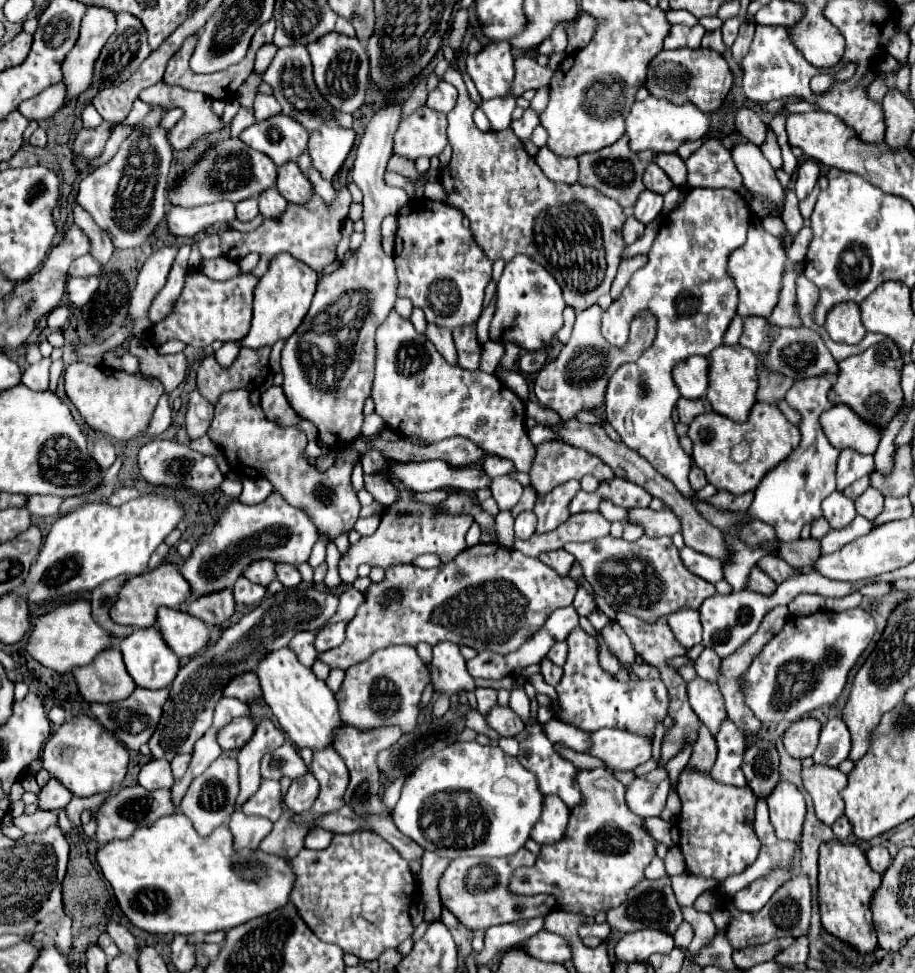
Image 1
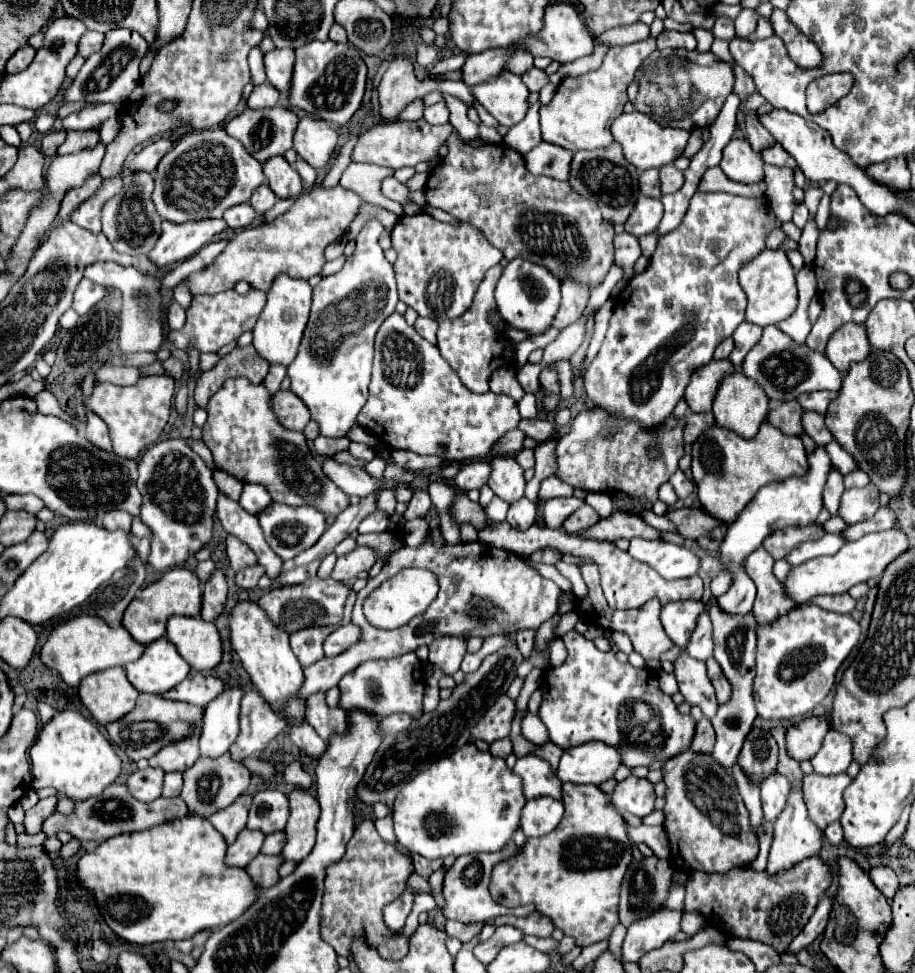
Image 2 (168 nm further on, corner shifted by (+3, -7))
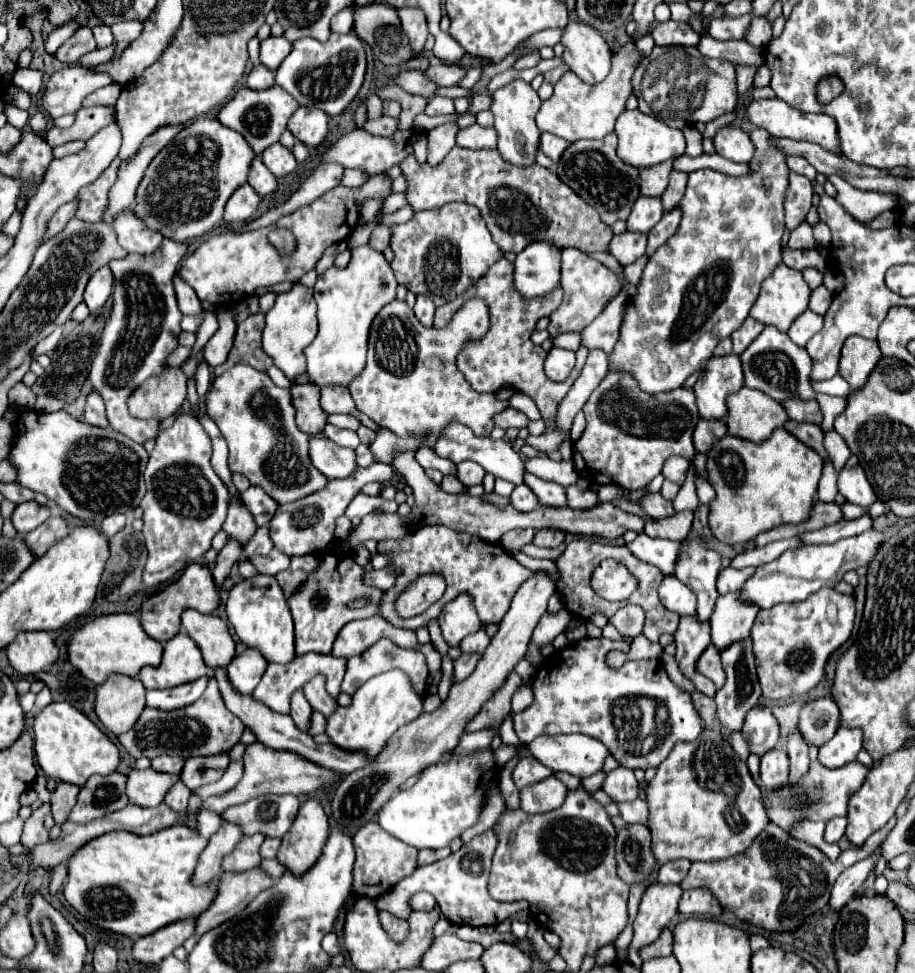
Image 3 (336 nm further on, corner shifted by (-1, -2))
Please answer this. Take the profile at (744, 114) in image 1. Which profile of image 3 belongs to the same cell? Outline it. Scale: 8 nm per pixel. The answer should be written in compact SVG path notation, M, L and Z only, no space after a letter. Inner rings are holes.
M789 156L789 158L787 158L787 166L789 166L793 172L797 172L797 174L809 178L809 180L815 180L815 174L817 174L817 172L813 170L813 166L811 166L805 158L801 158L801 156Z

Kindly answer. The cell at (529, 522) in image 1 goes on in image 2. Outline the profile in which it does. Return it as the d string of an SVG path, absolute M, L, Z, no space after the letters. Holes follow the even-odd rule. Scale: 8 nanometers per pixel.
M523 497L523 499L515 501L515 503L511 503L509 513L507 513L507 521L515 529L525 531L525 529L529 529L535 523L535 519L537 519L537 507L535 507L533 501Z

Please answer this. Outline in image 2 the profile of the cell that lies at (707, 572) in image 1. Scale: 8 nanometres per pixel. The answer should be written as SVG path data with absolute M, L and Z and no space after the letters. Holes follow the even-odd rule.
M633 539L629 545L629 555L651 565L665 579L693 577L699 573L699 557L685 547L667 541L647 541Z

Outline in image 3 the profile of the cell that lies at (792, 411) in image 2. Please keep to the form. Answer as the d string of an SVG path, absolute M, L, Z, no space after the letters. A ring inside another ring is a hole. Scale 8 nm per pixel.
M789 420L789 422L785 424L785 428L787 428L797 440L801 440L801 442L807 444L809 448L813 448L825 462L831 462L829 456L827 456L827 452L825 452L825 448L823 448L823 432L821 432L819 426L815 426L815 424L801 424L801 422Z

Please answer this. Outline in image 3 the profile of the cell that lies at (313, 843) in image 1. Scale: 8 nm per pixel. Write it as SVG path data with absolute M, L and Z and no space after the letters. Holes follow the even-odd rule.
M311 798L307 800L293 822L293 828L283 836L277 860L293 874L303 876L319 860L329 836L327 814L321 804Z

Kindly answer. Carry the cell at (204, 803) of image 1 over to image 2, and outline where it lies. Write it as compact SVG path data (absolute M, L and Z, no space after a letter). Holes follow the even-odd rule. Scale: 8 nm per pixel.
M225 753L217 759L197 759L197 763L183 773L183 779L185 783L183 783L181 799L185 799L191 815L207 819L211 817L211 813L217 813L219 809L229 807L241 793L247 791L251 773L243 763L233 761L231 755Z

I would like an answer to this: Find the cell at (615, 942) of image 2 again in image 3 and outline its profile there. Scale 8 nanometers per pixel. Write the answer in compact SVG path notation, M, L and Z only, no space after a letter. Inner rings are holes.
M703 728L701 736L693 742L681 742L675 744L673 752L665 758L665 762L659 764L655 778L647 784L647 806L649 806L649 830L653 834L653 856L657 860L656 867L647 882L633 884L630 887L628 898L629 924L632 924L637 914L637 906L648 884L657 880L657 872L665 862L687 858L691 862L695 860L723 860L729 856L735 856L749 848L749 844L763 832L763 828L769 824L769 818L765 814L765 806L761 800L761 790L755 784L753 776L749 774L749 768L739 756L733 752L731 742L725 740L717 730Z

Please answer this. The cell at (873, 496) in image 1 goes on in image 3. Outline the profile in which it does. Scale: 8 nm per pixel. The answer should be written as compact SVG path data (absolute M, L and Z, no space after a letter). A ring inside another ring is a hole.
M861 466L843 468L839 472L839 482L837 484L839 484L839 492L853 504L869 508L877 500Z

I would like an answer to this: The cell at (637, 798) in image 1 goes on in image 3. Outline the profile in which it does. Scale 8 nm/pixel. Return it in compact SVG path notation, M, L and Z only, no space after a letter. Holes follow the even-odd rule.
M615 768L607 774L605 778L605 784L601 786L601 790L613 800L613 802L629 802L629 800L635 800L637 798L637 780L633 776L633 770L629 768Z

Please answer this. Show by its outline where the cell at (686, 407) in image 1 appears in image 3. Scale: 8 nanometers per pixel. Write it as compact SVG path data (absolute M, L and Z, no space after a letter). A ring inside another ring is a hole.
M701 418L695 432L693 432L693 442L695 450L705 454L709 448L715 444L715 440L721 440L727 434L727 426L723 420L705 420Z

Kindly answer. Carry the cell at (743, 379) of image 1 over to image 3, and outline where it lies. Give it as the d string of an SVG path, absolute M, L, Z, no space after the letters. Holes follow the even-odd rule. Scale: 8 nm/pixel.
M745 386L729 396L727 406L729 434L749 442L767 440L775 428L781 428L789 420L785 408L777 404L777 400L769 400L765 392L753 392Z

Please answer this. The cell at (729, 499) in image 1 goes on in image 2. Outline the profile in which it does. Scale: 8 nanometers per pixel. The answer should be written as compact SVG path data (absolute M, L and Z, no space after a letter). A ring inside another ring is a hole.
M681 507L681 509L669 511L667 517L677 525L679 535L689 539L709 535L713 529L725 525L725 523L719 523L715 517L709 517L709 513L705 513L703 507Z

